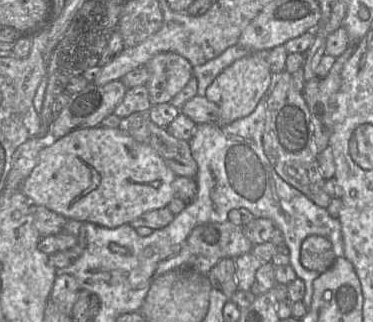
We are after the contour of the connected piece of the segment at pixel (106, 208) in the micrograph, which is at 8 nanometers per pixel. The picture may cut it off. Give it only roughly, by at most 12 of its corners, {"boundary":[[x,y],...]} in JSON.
{"boundary":[[119,128],[50,138],[21,191],[106,228],[168,206],[174,172]]}

